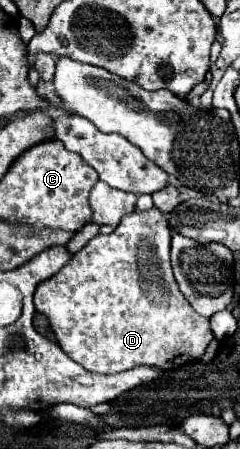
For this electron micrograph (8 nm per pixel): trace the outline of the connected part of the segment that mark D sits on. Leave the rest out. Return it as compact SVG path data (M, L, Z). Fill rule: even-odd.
M152 207L148 211L134 211L126 217L122 217L122 221L114 227L114 231L110 235L96 235L94 239L90 239L78 253L72 255L70 263L66 263L58 273L54 273L50 279L46 279L38 285L38 289L34 293L34 305L40 313L44 313L48 317L60 349L70 359L74 359L78 365L82 365L88 371L110 375L110 373L128 371L128 369L134 369L140 365L158 365L162 369L176 369L188 361L196 361L206 351L208 343L214 339L214 333L210 329L210 319L206 319L204 315L198 315L178 289L178 283L176 283L176 279L172 275L172 267L170 267L170 237L172 235L170 235L170 227L168 227L168 217L160 209Z

